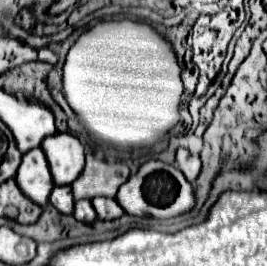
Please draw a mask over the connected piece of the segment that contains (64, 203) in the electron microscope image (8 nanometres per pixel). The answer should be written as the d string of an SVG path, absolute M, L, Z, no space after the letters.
M68 185L54 187L50 193L50 203L64 215L72 215L74 211L74 199L72 199L72 189Z

